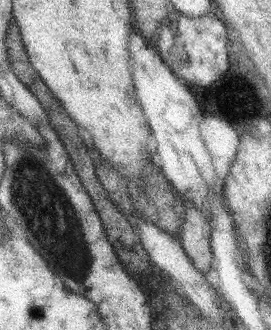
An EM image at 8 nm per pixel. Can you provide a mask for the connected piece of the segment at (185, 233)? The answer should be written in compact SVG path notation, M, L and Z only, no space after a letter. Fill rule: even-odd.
M185 200L186 219L181 228L180 240L185 254L195 268L204 275L214 269L210 238L213 230L213 218L200 211L190 200Z

